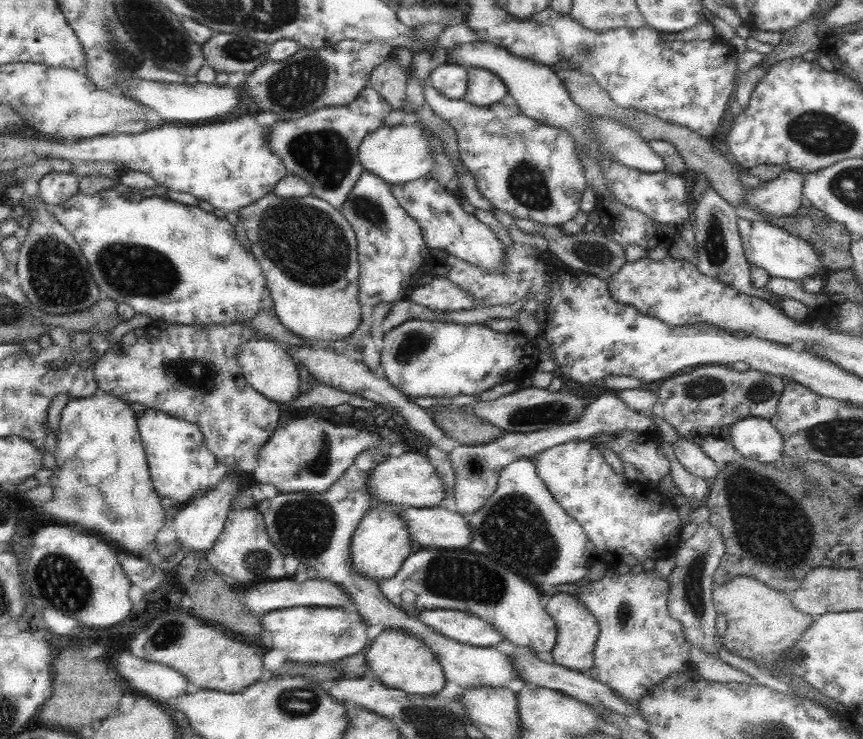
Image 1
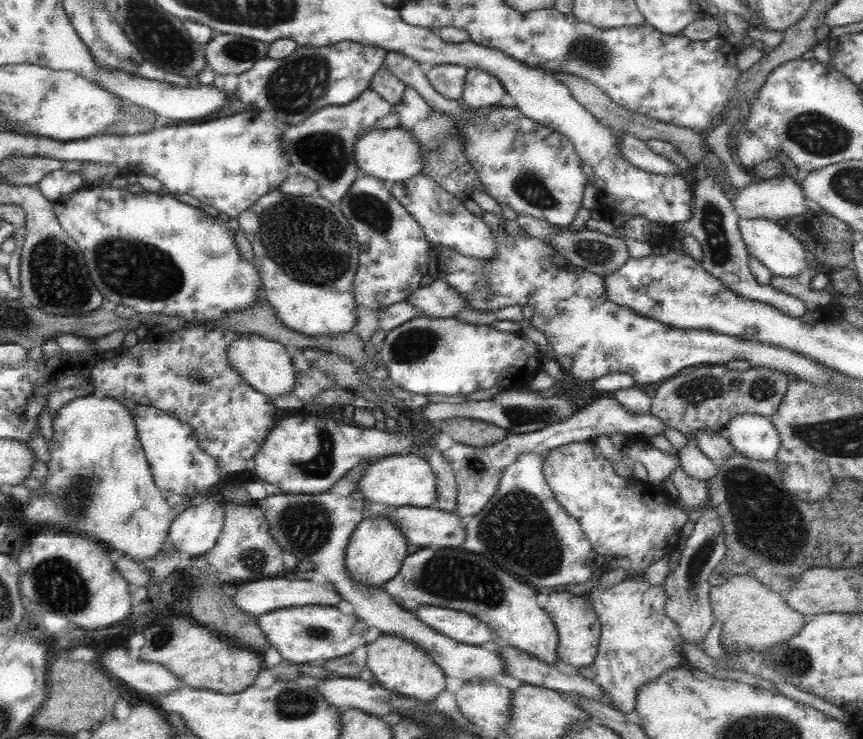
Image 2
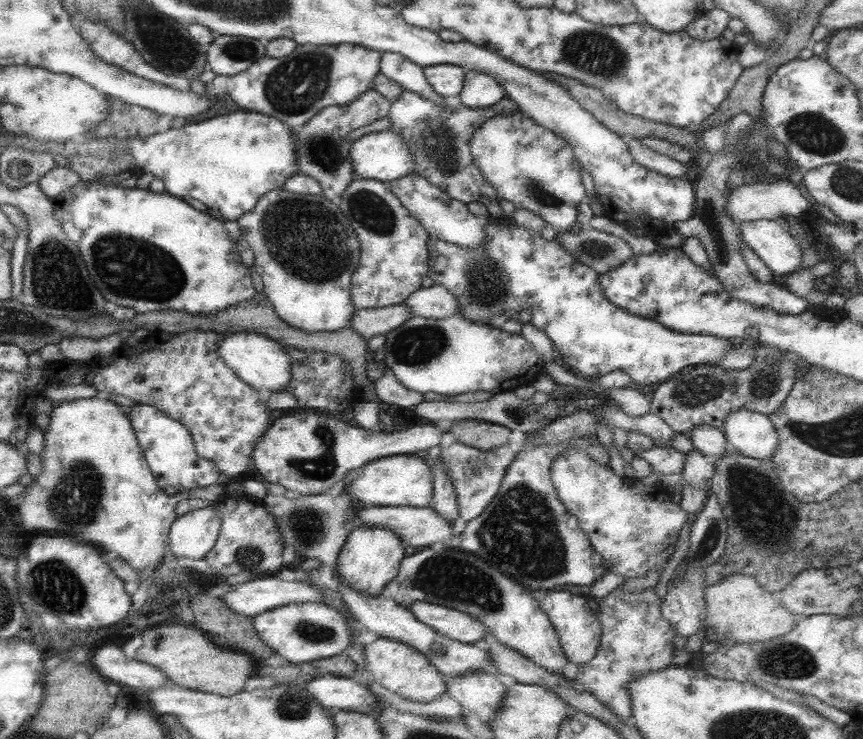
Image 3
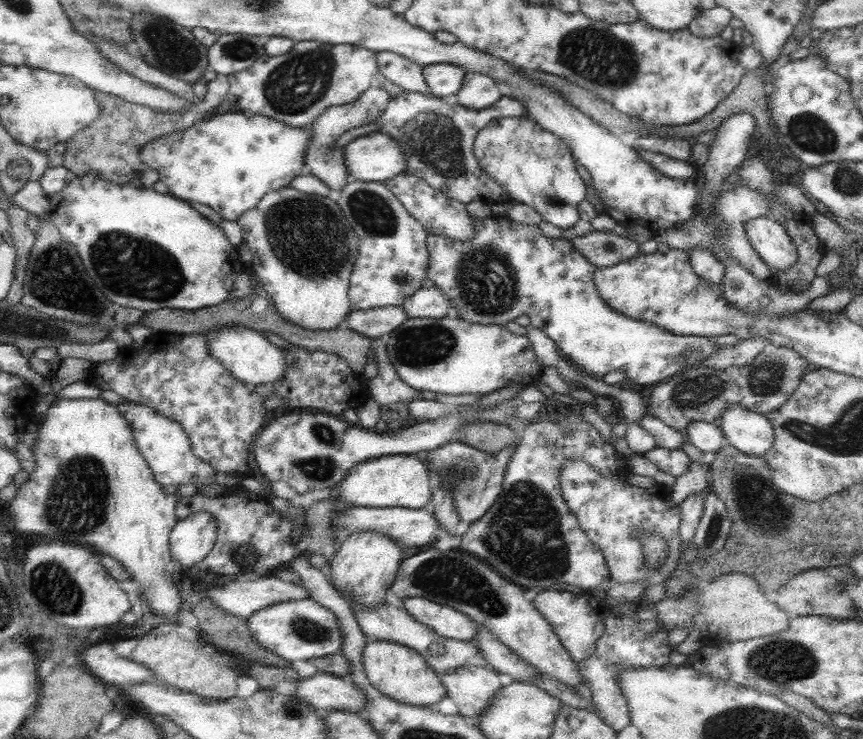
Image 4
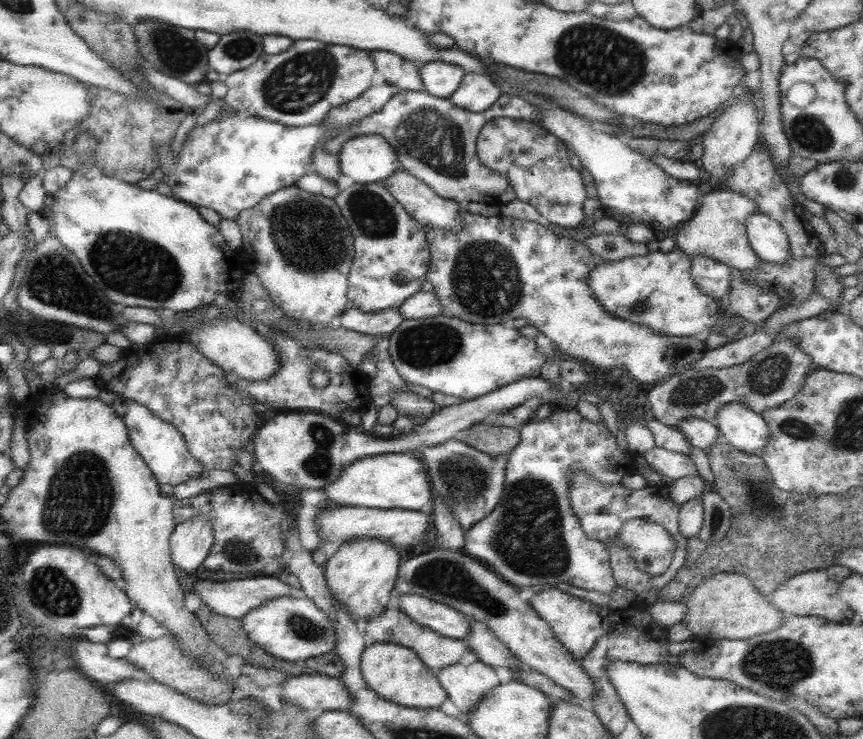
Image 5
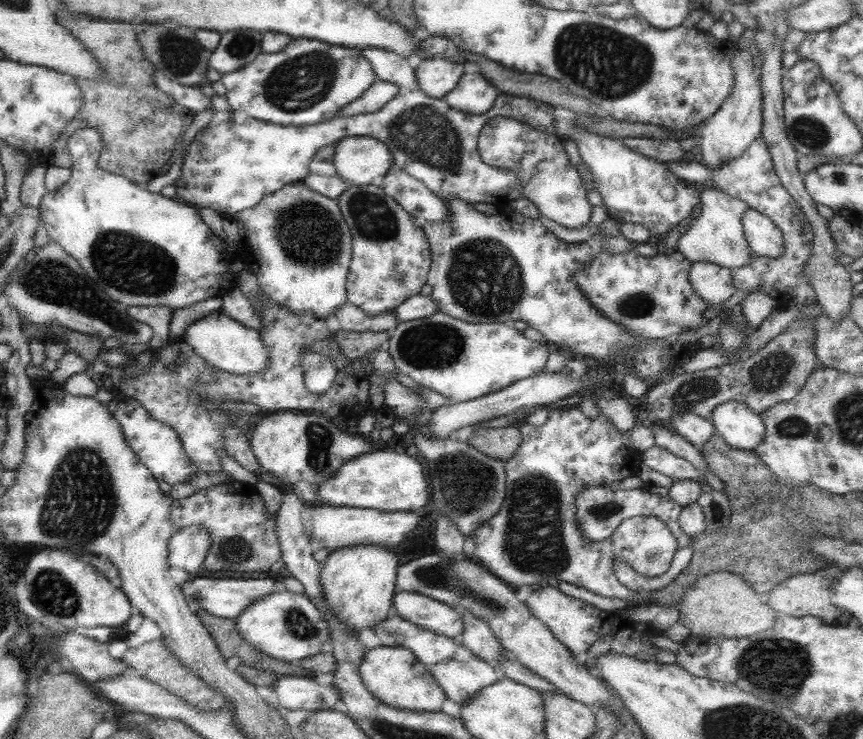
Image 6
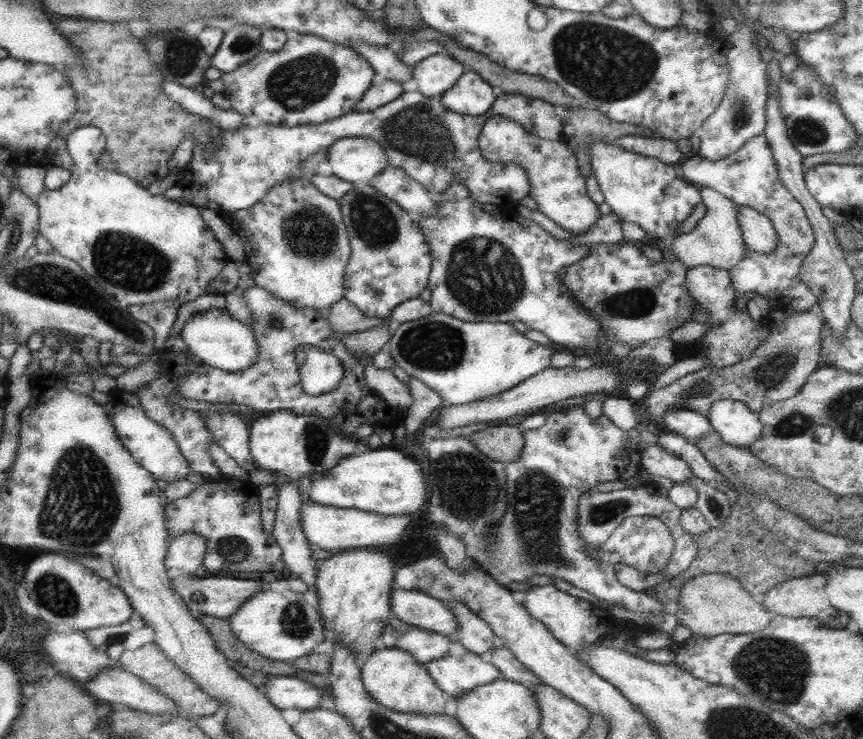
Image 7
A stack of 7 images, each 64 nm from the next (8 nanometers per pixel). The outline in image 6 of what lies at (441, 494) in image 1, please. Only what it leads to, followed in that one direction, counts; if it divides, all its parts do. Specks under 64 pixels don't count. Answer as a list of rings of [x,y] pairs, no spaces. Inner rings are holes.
[[[369,452],[345,462],[333,478],[317,486],[321,504],[329,502],[333,508],[365,508],[381,512],[421,512],[419,508],[429,500],[429,482],[423,466],[407,454],[399,452]]]

